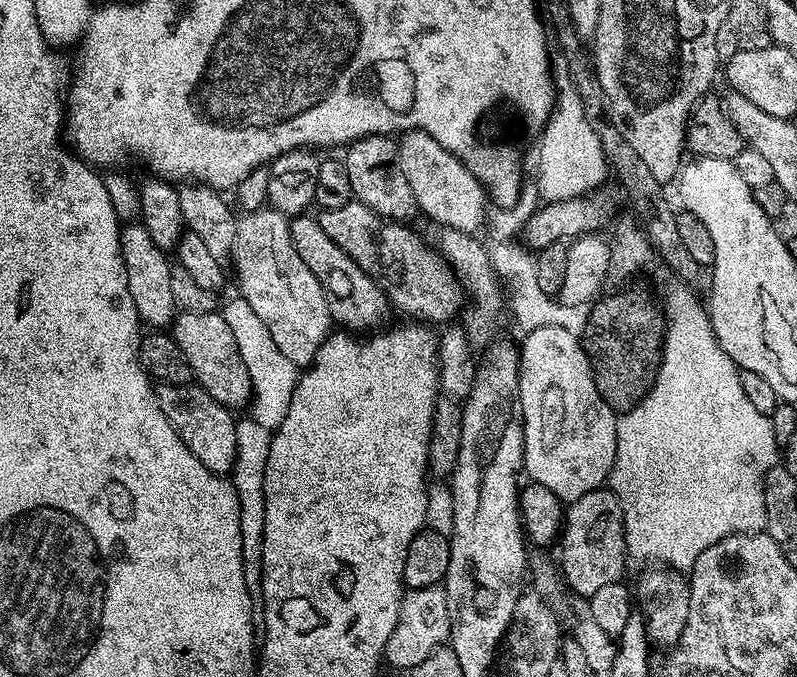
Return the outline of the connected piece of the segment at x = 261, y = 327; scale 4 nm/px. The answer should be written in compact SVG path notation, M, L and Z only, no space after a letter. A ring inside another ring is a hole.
M239 294L233 295L233 300L223 301L222 315L226 318L226 326L234 333L234 342L238 342L238 354L242 354L242 362L246 362L246 370L252 383L252 399L250 401L250 418L261 426L275 429L282 426L282 418L286 418L286 410L290 410L290 398L294 398L294 390L298 379L298 369L266 330L266 322L254 314L250 302L246 302Z

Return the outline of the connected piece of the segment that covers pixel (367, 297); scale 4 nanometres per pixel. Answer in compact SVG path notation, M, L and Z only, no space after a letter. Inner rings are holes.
M310 214L291 217L290 227L294 248L306 266L318 278L324 292L328 295L328 305L332 311L332 319L337 325L345 324L345 329L360 334L365 330L376 330L390 313L390 301L379 283L368 275L353 258L332 241L322 230L319 219ZM363 328L368 328L364 329Z

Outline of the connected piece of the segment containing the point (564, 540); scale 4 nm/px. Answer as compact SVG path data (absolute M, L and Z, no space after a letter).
M611 487L595 488L567 505L564 527L558 537L560 560L558 568L562 580L583 598L591 598L602 586L621 583L626 549L624 547L624 519L622 506Z

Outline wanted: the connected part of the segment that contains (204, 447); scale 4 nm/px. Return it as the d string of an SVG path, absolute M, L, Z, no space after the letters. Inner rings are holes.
M160 384L155 389L156 401L166 414L170 426L180 435L182 442L206 466L217 474L228 474L236 461L236 420L229 409L224 408L199 386L186 384Z

